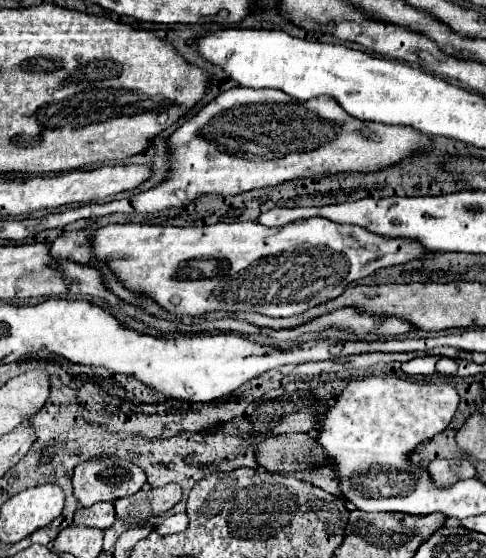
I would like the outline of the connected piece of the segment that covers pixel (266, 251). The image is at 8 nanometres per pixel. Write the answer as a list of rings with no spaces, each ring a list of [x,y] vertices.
[[[312,217],[312,219],[304,219],[304,221],[294,221],[288,223],[284,227],[264,227],[256,221],[236,221],[236,223],[216,223],[216,225],[206,225],[206,227],[172,227],[172,225],[138,225],[138,223],[126,223],[126,225],[106,225],[102,229],[98,229],[94,233],[94,241],[92,241],[92,251],[98,259],[106,261],[110,265],[110,269],[116,273],[116,277],[132,291],[138,293],[146,293],[152,295],[166,311],[172,313],[188,313],[188,315],[202,315],[202,313],[210,313],[210,311],[256,311],[262,315],[270,315],[270,317],[292,317],[298,313],[304,313],[320,303],[326,303],[330,299],[336,299],[346,285],[364,279],[368,275],[372,275],[374,271],[382,269],[382,267],[392,267],[392,265],[404,265],[408,261],[414,259],[422,259],[428,253],[428,249],[422,247],[422,243],[414,241],[414,239],[384,239],[384,235],[372,235],[370,231],[364,231],[362,227],[352,227],[352,225],[340,225],[340,223],[332,223],[328,219],[322,217]]]

